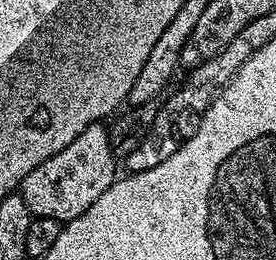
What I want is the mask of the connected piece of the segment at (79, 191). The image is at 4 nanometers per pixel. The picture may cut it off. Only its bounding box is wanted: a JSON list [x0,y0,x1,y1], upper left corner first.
[18,124,117,224]

